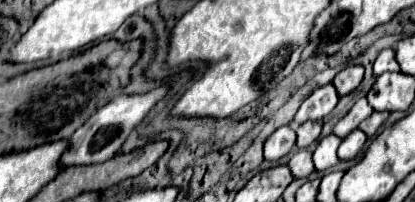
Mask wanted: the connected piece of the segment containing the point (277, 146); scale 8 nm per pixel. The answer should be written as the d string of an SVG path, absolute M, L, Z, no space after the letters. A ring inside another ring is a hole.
M280 127L276 129L264 143L264 159L266 161L278 161L284 155L292 151L296 143L296 133L290 127Z

